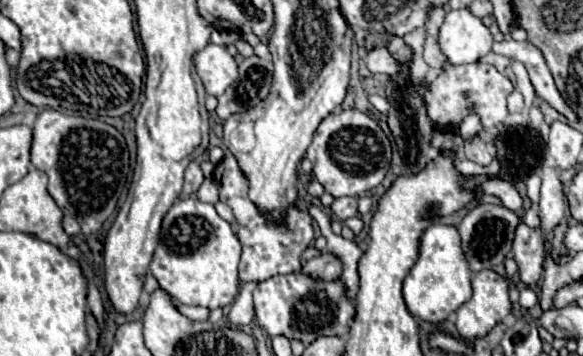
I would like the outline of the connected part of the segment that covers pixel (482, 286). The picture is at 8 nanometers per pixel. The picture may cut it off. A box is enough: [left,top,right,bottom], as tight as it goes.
[457,270,511,340]

